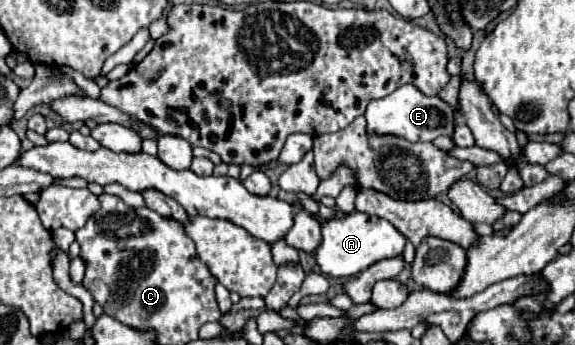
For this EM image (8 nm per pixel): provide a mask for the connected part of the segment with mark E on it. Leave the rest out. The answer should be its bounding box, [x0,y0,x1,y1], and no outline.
[366,84,456,140]

